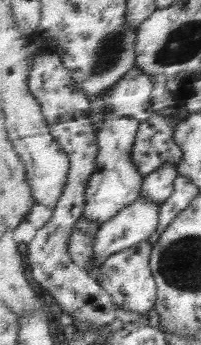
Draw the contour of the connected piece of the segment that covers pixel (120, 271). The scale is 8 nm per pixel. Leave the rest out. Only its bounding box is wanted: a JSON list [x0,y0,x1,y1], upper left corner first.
[92,242,159,314]

